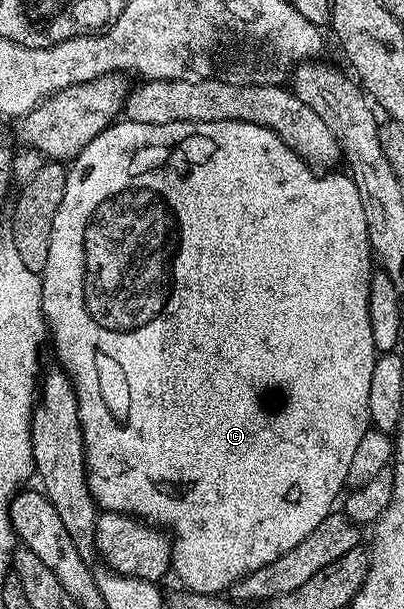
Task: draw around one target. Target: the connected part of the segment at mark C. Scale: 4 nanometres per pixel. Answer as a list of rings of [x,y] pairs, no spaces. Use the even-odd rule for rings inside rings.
[[[119,119],[108,129],[101,131],[70,162],[65,179],[65,196],[57,215],[53,215],[53,235],[49,239],[49,259],[41,274],[43,279],[43,315],[46,328],[55,336],[55,349],[63,360],[62,368],[75,384],[79,404],[79,418],[83,432],[83,446],[87,460],[87,482],[100,510],[108,513],[129,513],[148,523],[154,523],[173,534],[171,563],[173,573],[179,576],[180,586],[193,593],[218,593],[230,590],[231,584],[245,575],[273,563],[285,551],[293,551],[321,519],[328,517],[336,508],[347,485],[349,463],[357,452],[361,435],[369,432],[369,379],[373,379],[373,367],[377,350],[373,343],[373,327],[369,327],[369,283],[373,272],[373,254],[369,243],[369,231],[365,227],[365,207],[361,207],[361,195],[355,181],[346,172],[323,171],[318,177],[312,166],[298,157],[288,145],[269,127],[244,121],[178,121],[177,123],[133,123]]]

